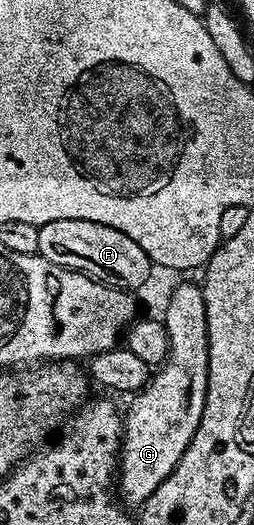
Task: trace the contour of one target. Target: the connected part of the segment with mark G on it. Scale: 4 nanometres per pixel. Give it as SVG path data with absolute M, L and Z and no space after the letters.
M199 284L180 285L168 297L168 306L164 309L162 320L169 339L168 360L149 376L147 385L131 398L132 401L122 413L122 432L120 434L120 456L118 458L118 476L114 489L119 500L128 507L143 505L154 491L178 467L178 459L190 447L194 431L202 419L208 390L208 324L206 323L206 303L204 291Z

